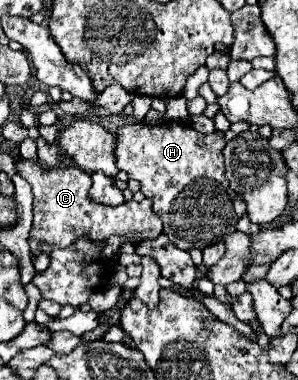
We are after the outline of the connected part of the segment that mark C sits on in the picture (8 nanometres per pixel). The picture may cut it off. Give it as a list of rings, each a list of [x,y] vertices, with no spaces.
[[[19,160],[17,172],[31,184],[33,188],[33,228],[29,232],[29,242],[47,242],[51,246],[67,248],[75,240],[87,236],[91,242],[103,242],[109,236],[123,236],[129,242],[143,242],[143,240],[155,240],[161,234],[161,220],[151,212],[151,200],[143,202],[123,202],[119,206],[105,206],[99,202],[93,202],[89,198],[91,188],[91,176],[77,168],[55,168],[55,170],[43,170],[39,162]]]

